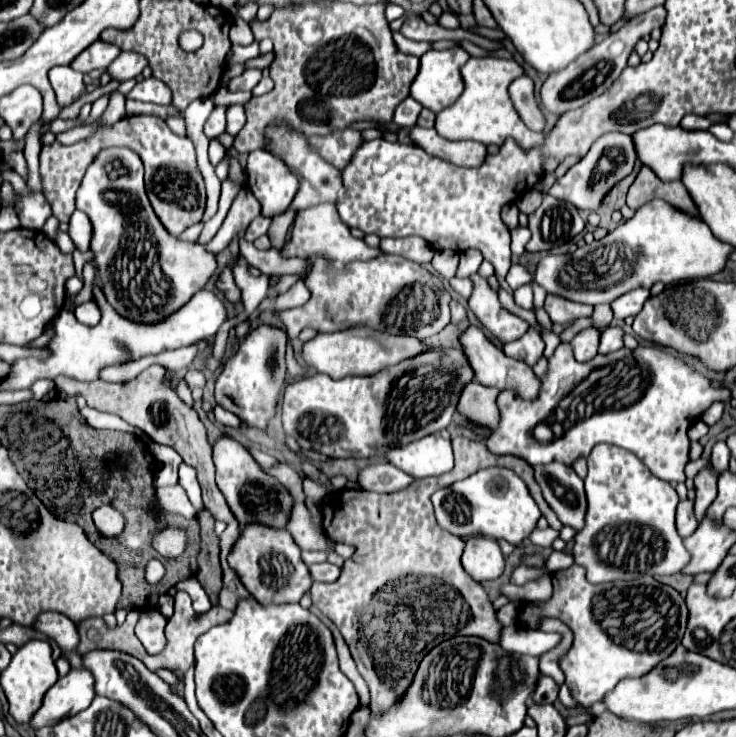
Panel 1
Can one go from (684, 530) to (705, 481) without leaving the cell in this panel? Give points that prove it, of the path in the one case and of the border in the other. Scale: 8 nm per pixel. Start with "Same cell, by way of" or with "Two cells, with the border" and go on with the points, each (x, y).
Two cells, with the border (693, 500), (693, 511), (697, 523), (699, 523)

